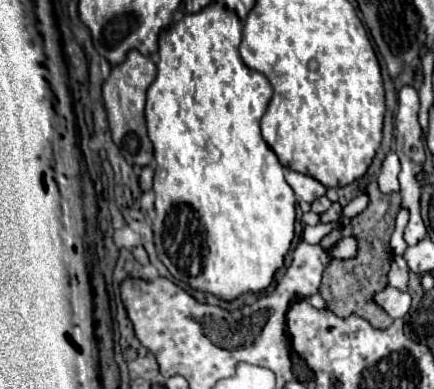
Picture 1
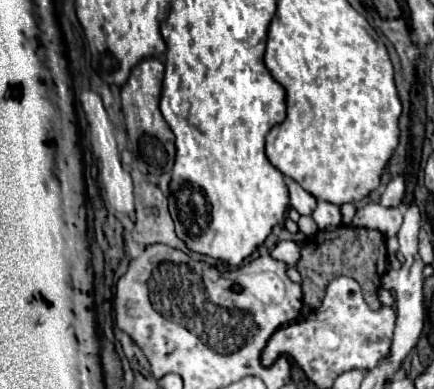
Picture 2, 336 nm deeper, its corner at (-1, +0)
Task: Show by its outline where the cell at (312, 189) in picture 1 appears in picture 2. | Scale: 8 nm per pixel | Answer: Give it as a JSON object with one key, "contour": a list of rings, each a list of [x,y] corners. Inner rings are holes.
{"contour":[[[285,177],[285,183],[289,187],[289,199],[291,199],[291,207],[297,209],[301,215],[311,215],[315,209],[315,197],[311,193],[307,193],[297,181]]]}

